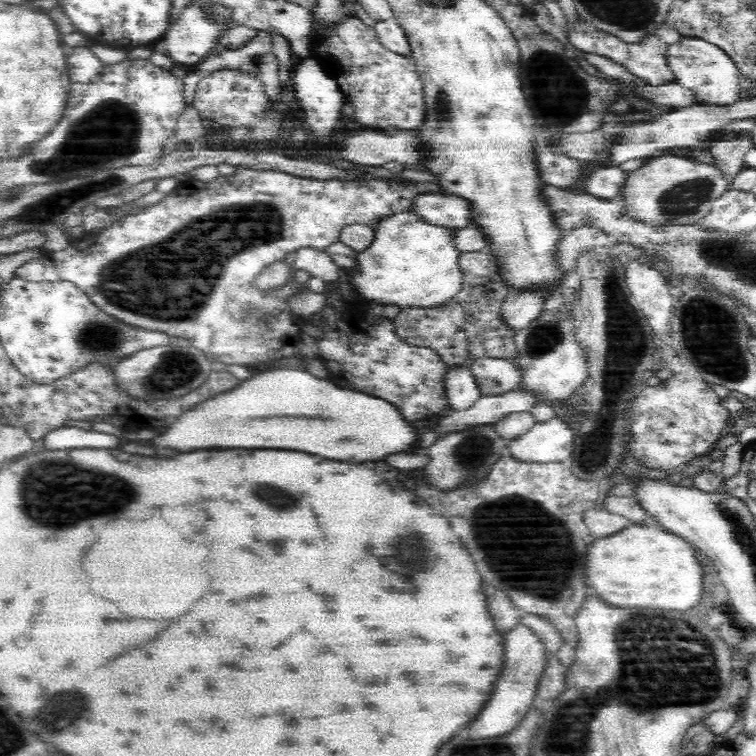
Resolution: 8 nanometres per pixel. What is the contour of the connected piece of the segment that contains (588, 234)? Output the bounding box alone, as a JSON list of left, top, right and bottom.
[557,224,612,276]

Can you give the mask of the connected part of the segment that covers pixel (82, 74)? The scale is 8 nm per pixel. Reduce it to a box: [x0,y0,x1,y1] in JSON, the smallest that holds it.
[66,46,105,85]

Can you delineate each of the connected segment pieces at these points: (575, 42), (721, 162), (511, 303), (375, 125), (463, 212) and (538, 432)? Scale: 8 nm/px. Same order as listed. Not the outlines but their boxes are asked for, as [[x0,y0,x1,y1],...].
[[564,19,675,85],[705,138,755,184],[502,289,550,330],[310,14,426,131],[411,192,470,229],[508,417,575,463]]

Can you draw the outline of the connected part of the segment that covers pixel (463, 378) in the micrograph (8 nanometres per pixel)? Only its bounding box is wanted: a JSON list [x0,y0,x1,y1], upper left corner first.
[443,365,483,411]

